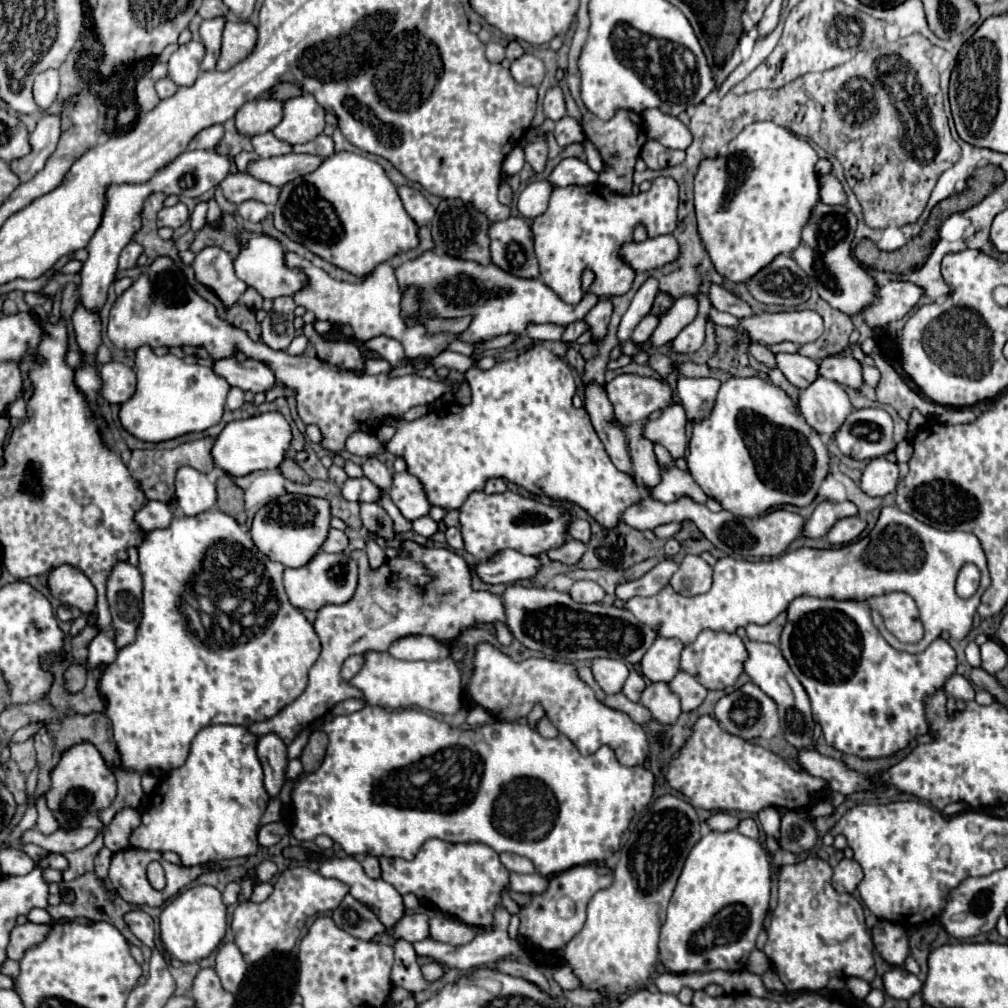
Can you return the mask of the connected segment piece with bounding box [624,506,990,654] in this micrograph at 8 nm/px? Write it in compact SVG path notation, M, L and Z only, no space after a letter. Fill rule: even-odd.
M886 506L886 508L882 508L882 512L880 512L880 518L878 518L878 522L876 522L876 526L872 528L872 532L866 536L866 538L862 538L860 542L852 542L852 544L846 544L846 546L842 546L842 548L830 548L830 550L814 550L814 548L798 548L798 550L792 550L792 552L784 552L782 556L778 556L778 558L770 558L770 560L760 560L760 562L748 562L748 560L734 560L734 558L730 558L730 556L726 556L726 558L720 558L718 562L716 562L716 566L714 566L714 584L712 584L712 588L706 592L706 594L700 594L700 596L680 596L678 592L674 592L672 590L672 586L670 584L666 584L658 594L654 594L654 596L634 596L634 598L630 598L626 604L624 604L624 608L626 610L630 610L642 624L648 624L650 628L656 628L656 632L658 632L658 636L662 636L662 638L678 638L682 644L692 644L694 640L696 640L696 636L702 632L702 630L722 630L722 632L736 632L736 628L740 628L740 626L746 626L746 624L768 624L768 622L772 622L780 612L784 612L786 608L788 608L788 604L794 600L794 598L798 598L798 596L816 596L816 598L834 598L834 600L868 600L868 598L872 598L872 596L882 596L882 594L888 594L888 592L906 592L906 594L910 594L914 600L916 600L916 604L918 604L918 610L920 610L920 616L922 616L922 624L924 624L924 638L918 642L918 644L902 644L894 634L890 634L888 630L886 630L886 626L884 626L884 622L882 622L882 616L876 612L876 610L870 610L870 614L872 614L872 620L874 620L874 626L878 628L878 632L884 636L884 640L892 646L892 648L896 648L896 650L902 650L902 652L910 652L910 654L920 654L920 652L924 652L942 632L948 632L950 634L950 638L954 638L954 640L962 640L962 638L966 638L968 636L968 632L972 630L972 620L974 620L974 614L976 614L976 610L978 610L978 606L980 606L980 596L982 596L982 592L986 590L990 586L990 574L988 574L988 566L986 566L986 556L984 556L984 552L982 552L982 546L980 546L980 542L978 542L978 538L974 536L974 534L970 534L970 532L944 532L944 530L938 530L938 528L932 528L932 526L928 526L928 524L924 524L924 522L920 522L920 520L916 520L914 516L908 516L906 512L900 512L896 506ZM966 562L972 562L972 564L976 564L978 568L980 568L980 572L982 572L982 578L980 578L980 586L978 586L978 590L976 590L976 594L974 596L970 596L970 598L960 598L956 592L954 592L954 580L956 580L956 576L958 576L958 570L966 564Z

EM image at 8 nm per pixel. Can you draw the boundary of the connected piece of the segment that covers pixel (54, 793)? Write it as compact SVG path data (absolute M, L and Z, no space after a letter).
M88 742L76 744L74 748L70 748L70 750L62 756L60 764L56 766L56 770L52 772L52 788L50 788L50 792L46 794L46 804L48 804L48 808L50 808L50 810L60 810L60 802L62 802L64 796L66 796L68 792L72 792L72 790L84 790L84 792L88 792L88 794L92 796L92 804L90 804L88 812L100 812L100 810L108 808L110 802L112 802L114 796L116 796L116 780L114 780L114 774L106 768L100 752L98 752L92 744L88 744Z

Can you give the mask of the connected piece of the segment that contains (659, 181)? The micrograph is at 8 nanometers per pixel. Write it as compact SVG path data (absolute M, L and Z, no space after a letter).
M656 178L652 188L638 196L616 194L602 184L554 188L548 210L532 222L540 280L572 306L584 296L580 276L586 268L592 268L596 274L592 284L596 296L618 296L628 292L634 280L634 270L618 258L618 248L632 240L632 230L638 222L646 224L650 238L674 232L674 208L678 210L678 184L672 178Z

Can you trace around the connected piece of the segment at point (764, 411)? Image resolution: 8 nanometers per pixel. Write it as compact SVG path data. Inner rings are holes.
M728 378L718 390L712 416L700 424L694 424L688 450L688 472L696 484L706 496L718 500L724 510L730 510L740 518L760 516L772 506L808 506L816 498L822 480L828 476L830 464L830 454L822 444L820 434L806 424L804 416L800 416L800 410L782 388L762 378ZM768 424L790 428L794 432L768 432Z

